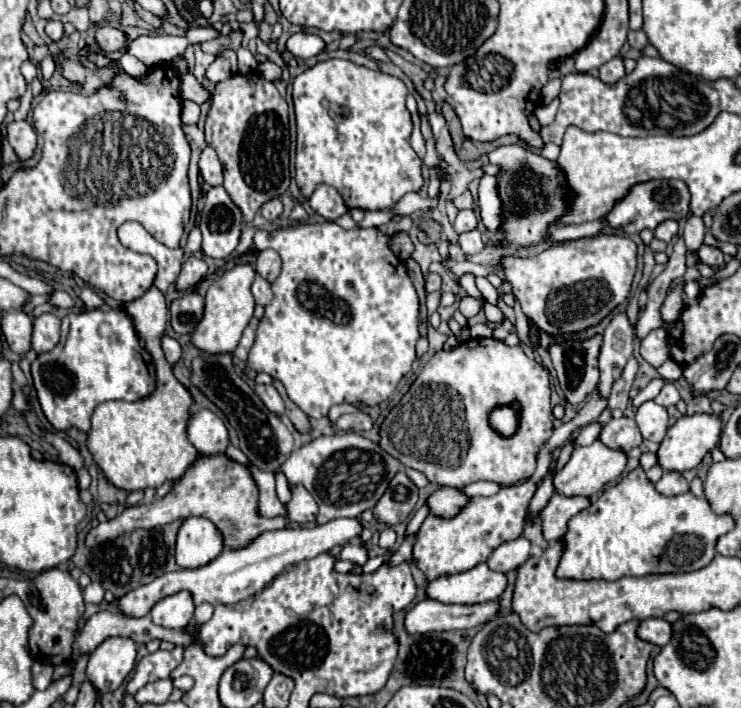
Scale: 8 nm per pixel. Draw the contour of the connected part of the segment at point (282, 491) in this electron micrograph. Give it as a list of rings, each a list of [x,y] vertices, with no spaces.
[[[277,472],[275,476],[277,476],[277,496],[279,496],[279,500],[281,500],[283,504],[287,504],[287,502],[289,502],[289,496],[291,496],[287,478],[285,478],[283,474],[279,474],[279,472]]]

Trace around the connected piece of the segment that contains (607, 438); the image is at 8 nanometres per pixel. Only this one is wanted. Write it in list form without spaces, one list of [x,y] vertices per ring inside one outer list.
[[[623,416],[619,420],[613,418],[609,424],[605,424],[599,440],[607,448],[613,448],[613,450],[619,450],[619,452],[629,452],[631,448],[639,446],[643,438],[641,438],[641,432],[639,432],[635,420]]]

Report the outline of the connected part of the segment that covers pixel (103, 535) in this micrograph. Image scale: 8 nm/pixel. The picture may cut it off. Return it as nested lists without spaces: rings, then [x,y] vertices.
[[[199,456],[195,464],[181,476],[181,480],[173,486],[173,490],[151,504],[137,504],[137,506],[127,506],[121,514],[117,514],[111,520],[101,522],[99,526],[91,528],[85,538],[85,546],[93,548],[105,540],[115,540],[117,536],[123,536],[127,532],[133,532],[137,528],[155,528],[155,526],[165,526],[173,520],[185,520],[189,516],[203,516],[211,520],[223,534],[225,546],[227,548],[243,548],[247,546],[257,534],[265,530],[277,530],[285,528],[287,522],[299,522],[307,524],[313,522],[317,516],[317,502],[313,496],[303,488],[303,486],[291,486],[293,498],[285,506],[287,516],[277,516],[277,518],[263,518],[257,514],[257,484],[251,478],[251,472],[247,466],[237,464],[229,460],[227,456],[211,456],[203,458]]]

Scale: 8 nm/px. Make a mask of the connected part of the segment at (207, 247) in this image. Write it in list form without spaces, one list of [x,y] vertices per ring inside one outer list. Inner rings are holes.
[[[223,186],[209,188],[201,212],[201,250],[211,258],[229,258],[237,248],[243,230],[243,216]]]

